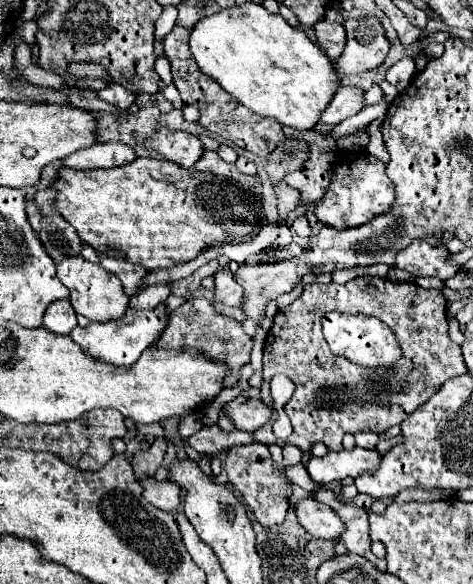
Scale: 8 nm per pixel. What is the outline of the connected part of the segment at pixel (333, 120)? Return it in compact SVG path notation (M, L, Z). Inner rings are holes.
M340 85L336 89L330 105L324 109L324 113L320 113L320 123L326 123L326 125L342 123L344 119L356 115L362 109L362 105L364 105L362 89Z

